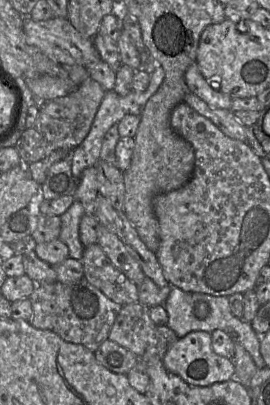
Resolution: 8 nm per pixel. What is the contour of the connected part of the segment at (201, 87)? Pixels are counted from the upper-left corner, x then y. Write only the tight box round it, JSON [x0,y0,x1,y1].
[185,64,232,109]

